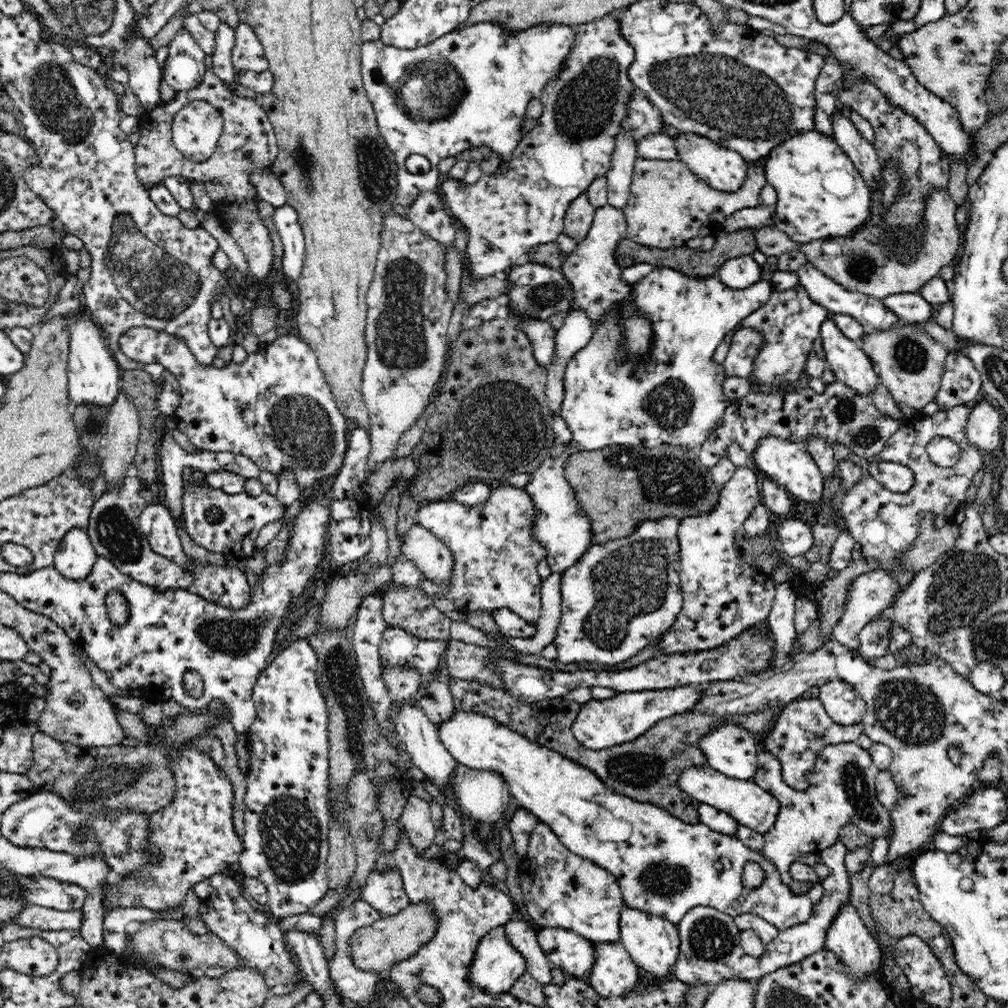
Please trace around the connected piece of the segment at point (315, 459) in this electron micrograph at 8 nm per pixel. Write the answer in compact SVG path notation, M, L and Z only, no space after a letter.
M135 327L128 330L119 339L120 349L122 353L126 355L129 360L134 360L147 366L161 366L164 369L168 369L175 377L178 383L180 383L179 393L180 404L174 412L174 427L177 427L182 433L184 433L190 442L197 448L197 450L210 451L210 452L230 452L236 455L244 455L250 460L254 461L260 470L267 470L268 472L274 473L276 478L279 478L284 471L288 471L288 474L296 475L296 486L302 488L308 488L308 490L318 490L320 486L320 480L324 482L326 476L332 476L334 480L334 474L337 474L338 470L342 466L342 458L346 453L346 417L342 414L339 409L339 405L335 401L332 389L330 389L328 382L324 379L324 374L321 372L319 365L317 364L317 356L309 348L306 342L302 342L300 338L296 338L296 335L279 336L271 344L262 343L260 349L255 353L248 354L246 362L242 364L235 364L230 361L226 363L224 368L214 368L212 365L210 368L199 365L194 354L188 349L188 345L178 337L170 336L166 332L156 331L149 327Z

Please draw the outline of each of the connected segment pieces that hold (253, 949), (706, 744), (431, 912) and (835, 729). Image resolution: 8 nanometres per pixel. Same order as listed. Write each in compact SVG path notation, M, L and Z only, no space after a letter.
M224 873L209 876L192 886L192 892L198 896L199 914L202 915L204 925L220 937L230 949L236 951L247 965L258 968L268 985L270 995L291 993L300 983L304 982L305 978L297 958L291 950L286 951L284 936L292 930L300 930L312 933L314 937L320 939L322 918L303 913L288 916L277 923L268 914L258 912L256 908L253 908L242 896L240 890L238 882Z
M724 723L716 727L703 736L699 747L714 770L732 779L754 780L758 748L752 733L738 723Z
M422 900L418 904L409 902L401 912L376 920L371 926L356 930L349 938L352 962L364 972L386 973L394 964L411 957L423 944L431 941L439 927L436 910L430 901Z
M798 697L784 705L770 729L770 734L764 739L762 747L779 757L780 772L786 787L804 791L809 788L816 758L820 756L820 750L826 744L856 741L862 734L864 734L864 727L861 723L846 726L834 722L818 697L808 699Z

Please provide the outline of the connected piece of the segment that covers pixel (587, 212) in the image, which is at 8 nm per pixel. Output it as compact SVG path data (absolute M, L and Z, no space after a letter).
M583 192L582 195L576 197L570 203L564 219L564 233L579 243L587 235L596 209L597 208L590 203L588 193Z

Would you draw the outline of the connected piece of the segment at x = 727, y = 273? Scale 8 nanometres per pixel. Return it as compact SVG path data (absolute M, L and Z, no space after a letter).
M742 255L736 258L729 258L719 266L718 278L728 288L740 290L748 288L752 284L762 280L762 267L754 261L751 255Z

